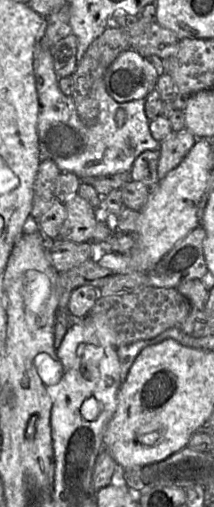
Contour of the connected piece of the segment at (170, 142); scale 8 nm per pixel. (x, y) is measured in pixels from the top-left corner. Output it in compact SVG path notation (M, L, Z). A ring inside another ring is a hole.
M183 128L180 131L172 131L160 142L159 180L163 179L182 162L196 141L197 138L188 129Z

